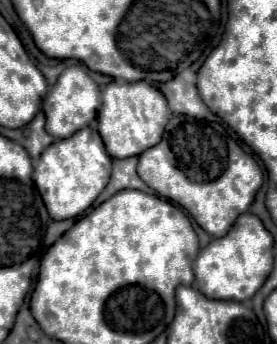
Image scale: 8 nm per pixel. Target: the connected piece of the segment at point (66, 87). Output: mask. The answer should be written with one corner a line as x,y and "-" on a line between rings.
70,66
62,72
58,82
50,88
50,92
44,98
44,114
46,114
46,130
54,138
68,138
72,132
78,132
80,128
86,128
98,112
100,106
100,88
98,84
84,72
80,66

